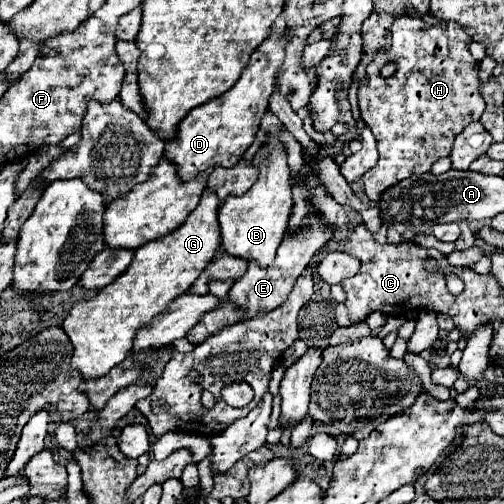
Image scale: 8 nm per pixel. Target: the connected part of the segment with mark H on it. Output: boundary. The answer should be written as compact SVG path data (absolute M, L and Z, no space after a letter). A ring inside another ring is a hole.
M399 17L391 25L391 35L391 49L381 51L379 57L373 59L373 63L367 67L369 83L367 87L359 89L361 119L371 127L379 151L377 165L363 175L365 193L371 201L379 201L379 195L387 187L411 177L413 173L429 171L437 159L447 157L451 153L455 137L463 131L463 127L467 127L467 123L471 121L479 121L485 111L485 101L479 91L479 61L475 61L469 51L469 43L473 39L467 33L467 27L455 21L443 21L435 27L421 29L415 17ZM391 61L397 65L397 71L391 77L381 77L379 69Z

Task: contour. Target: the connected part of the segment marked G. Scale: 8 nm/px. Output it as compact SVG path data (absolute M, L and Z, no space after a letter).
M205 191L197 209L183 225L161 239L139 247L125 273L97 291L93 299L79 301L71 307L63 321L63 331L73 343L71 367L79 371L85 381L105 377L115 365L119 365L131 353L137 331L151 325L151 321L161 315L173 299L183 295L183 291L189 291L219 249L217 209L217 195L213 191Z

